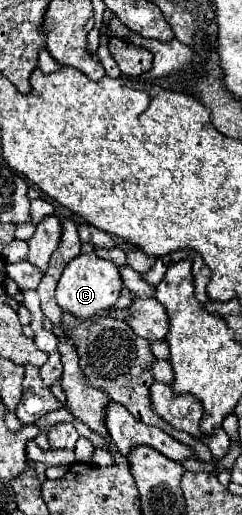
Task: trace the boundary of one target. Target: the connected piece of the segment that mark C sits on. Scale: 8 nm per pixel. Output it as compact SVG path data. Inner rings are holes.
M95 252L79 254L65 266L65 270L59 278L57 304L61 306L63 312L69 312L79 320L87 320L93 316L107 314L109 308L117 302L121 288L123 288L123 284L121 284L119 268L113 262L99 258Z

